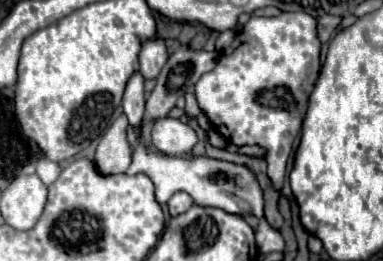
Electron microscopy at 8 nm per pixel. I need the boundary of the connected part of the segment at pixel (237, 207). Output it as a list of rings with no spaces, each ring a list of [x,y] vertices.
[[[134,146],[132,164],[126,170],[126,174],[132,176],[138,172],[144,172],[152,178],[158,204],[166,204],[174,192],[184,190],[200,206],[222,208],[222,210],[226,210],[230,214],[238,214],[238,216],[244,216],[244,214],[254,214],[256,218],[264,216],[262,188],[246,166],[236,166],[232,162],[218,162],[218,160],[212,160],[206,156],[190,156],[188,160],[182,160],[182,158],[174,160],[168,156],[160,156],[156,152],[148,152],[144,146]]]

